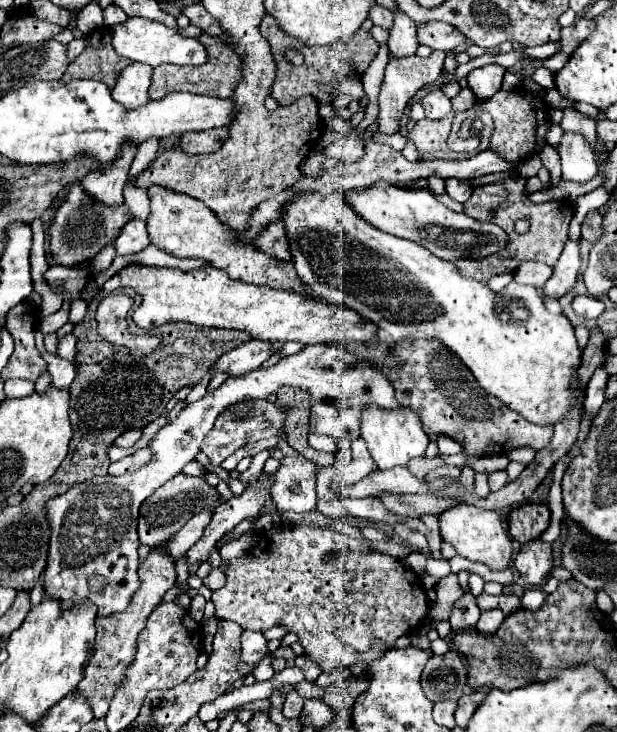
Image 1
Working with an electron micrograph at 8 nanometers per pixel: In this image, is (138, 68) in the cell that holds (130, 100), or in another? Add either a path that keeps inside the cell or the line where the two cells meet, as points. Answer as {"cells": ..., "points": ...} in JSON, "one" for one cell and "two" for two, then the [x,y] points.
{"cells":"one","points":[[127,90]]}

